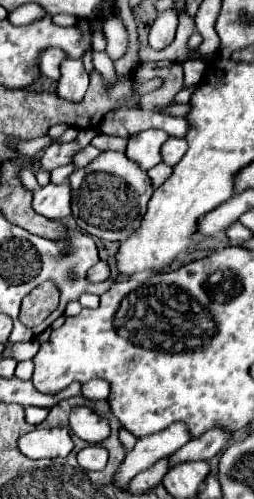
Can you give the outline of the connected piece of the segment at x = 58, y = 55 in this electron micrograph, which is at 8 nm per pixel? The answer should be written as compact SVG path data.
M51 49L51 51L45 51L43 55L41 55L41 73L43 75L47 75L49 79L55 79L55 81L59 81L59 77L61 77L61 63L63 63L63 59L65 59L67 55L61 51L61 49Z

